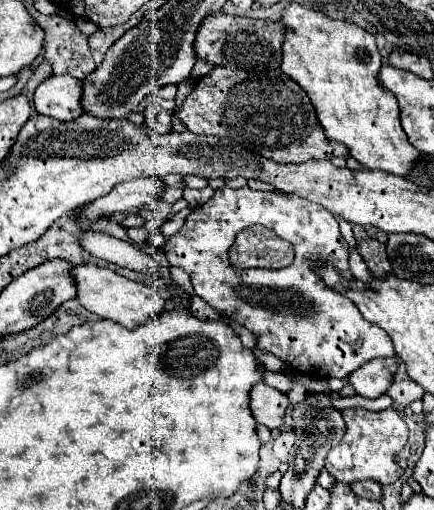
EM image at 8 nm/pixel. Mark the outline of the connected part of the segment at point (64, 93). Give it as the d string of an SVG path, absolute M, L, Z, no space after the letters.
M50 75L34 91L34 107L42 115L72 121L84 111L80 107L82 81L70 75Z

